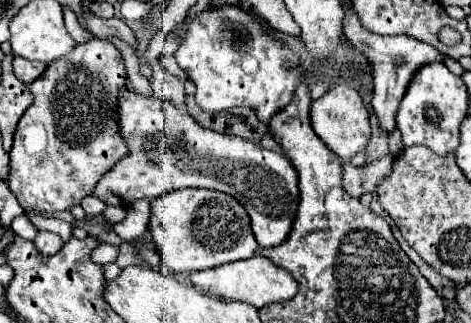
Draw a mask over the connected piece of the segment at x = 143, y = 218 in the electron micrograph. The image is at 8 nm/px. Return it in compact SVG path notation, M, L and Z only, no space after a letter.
M136 201L128 207L126 217L114 225L119 237L143 237L148 229L150 201Z

